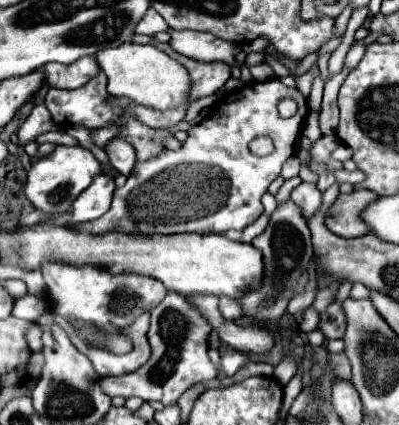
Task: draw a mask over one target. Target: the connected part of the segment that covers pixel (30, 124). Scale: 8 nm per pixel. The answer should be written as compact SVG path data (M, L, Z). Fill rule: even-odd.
M38 104L34 106L32 114L24 120L24 124L20 126L18 130L18 146L24 148L28 142L32 142L36 136L44 134L44 132L50 132L50 130L64 130L62 126L58 126L56 122L52 122L50 118L50 112L44 108L44 104Z

